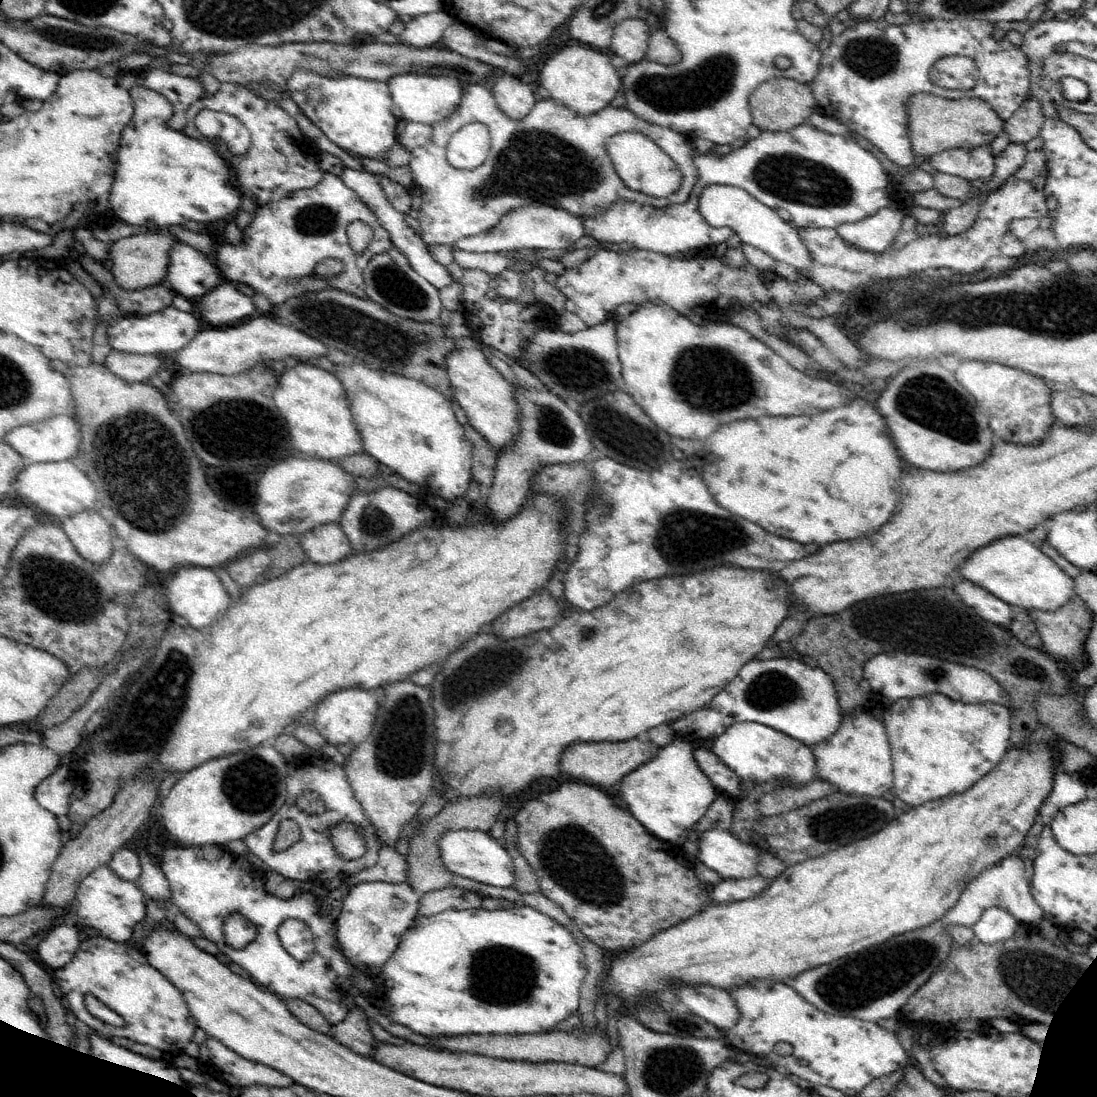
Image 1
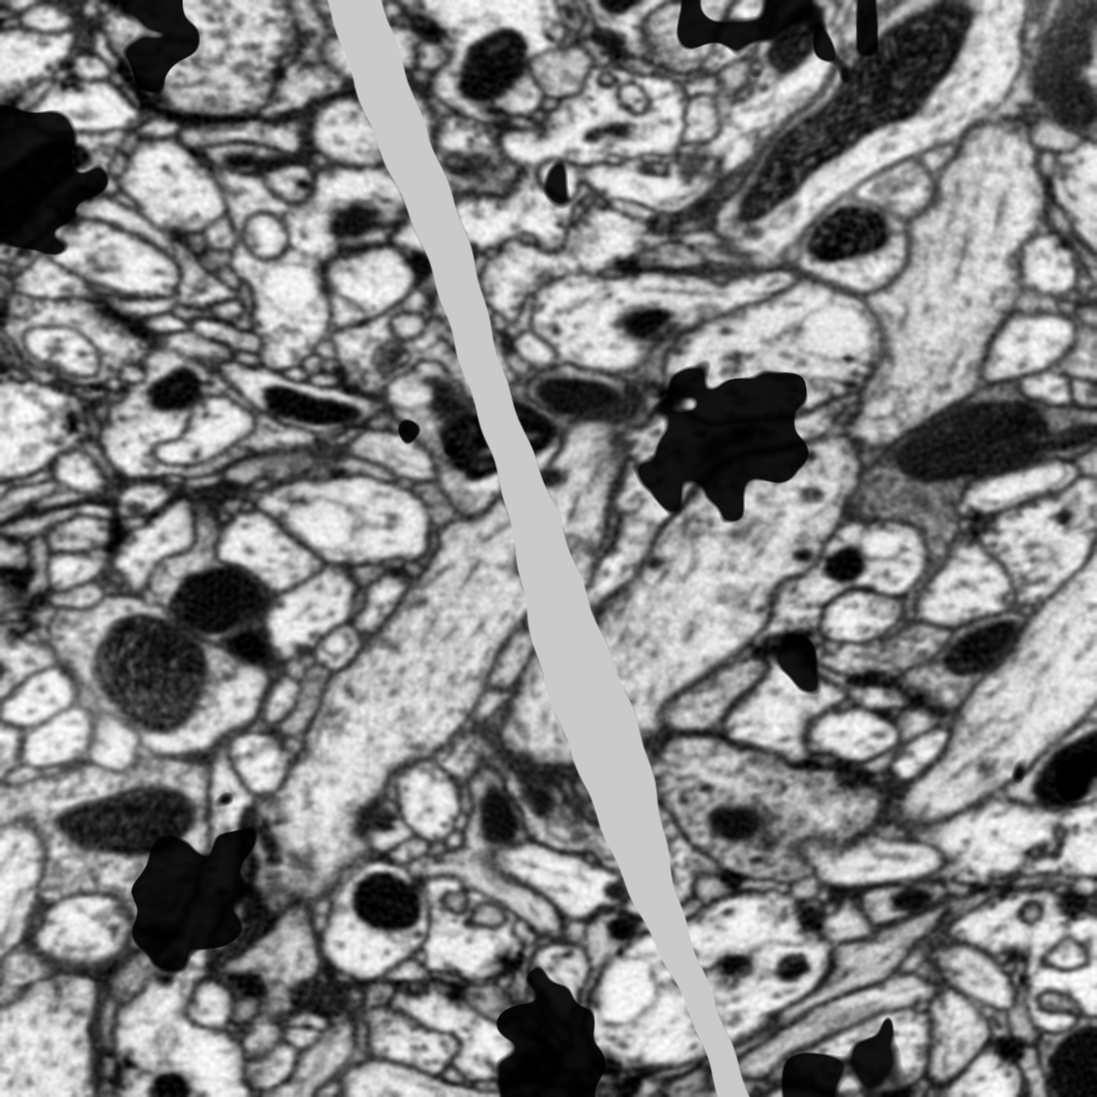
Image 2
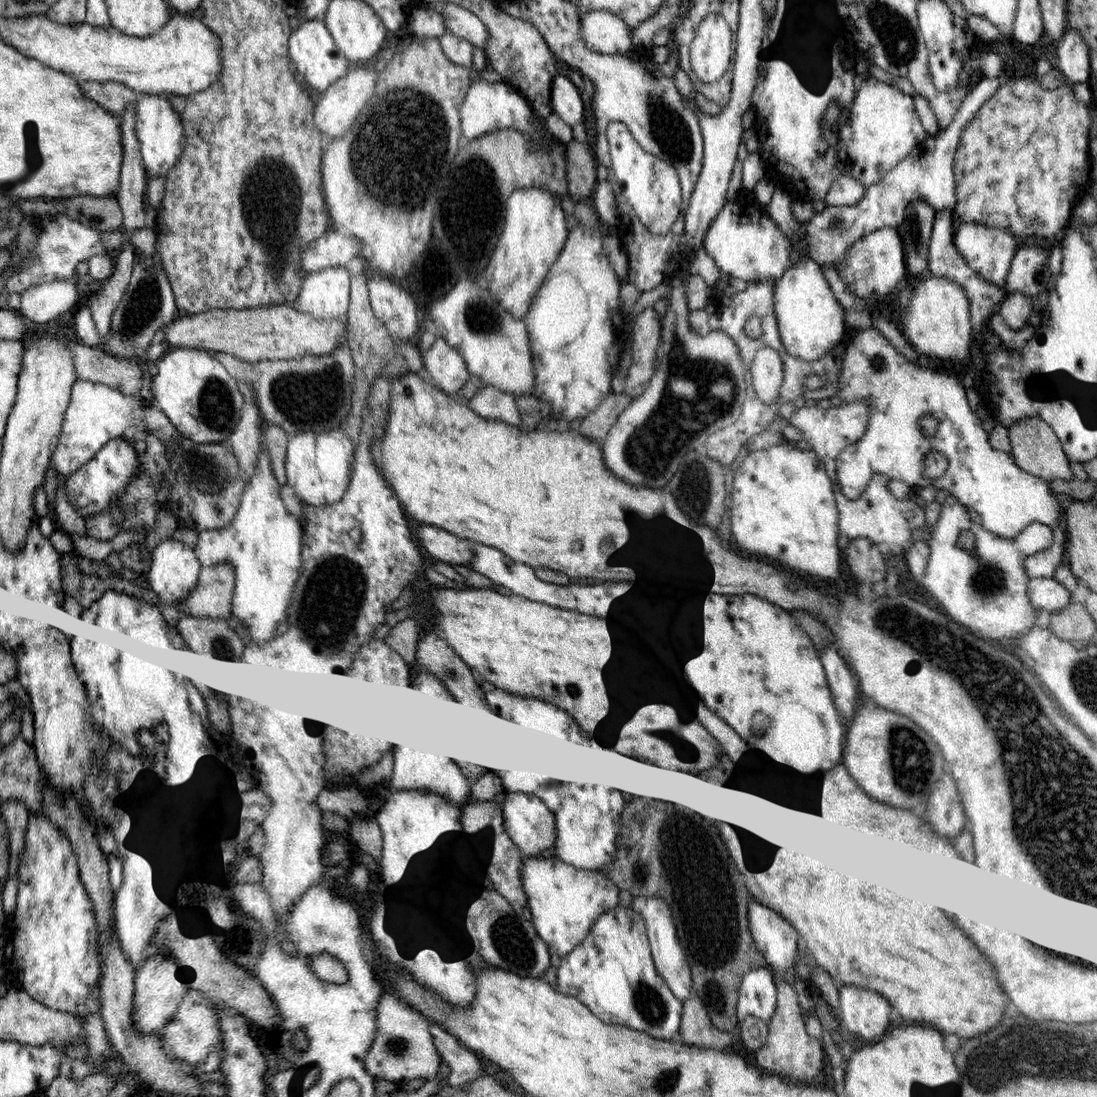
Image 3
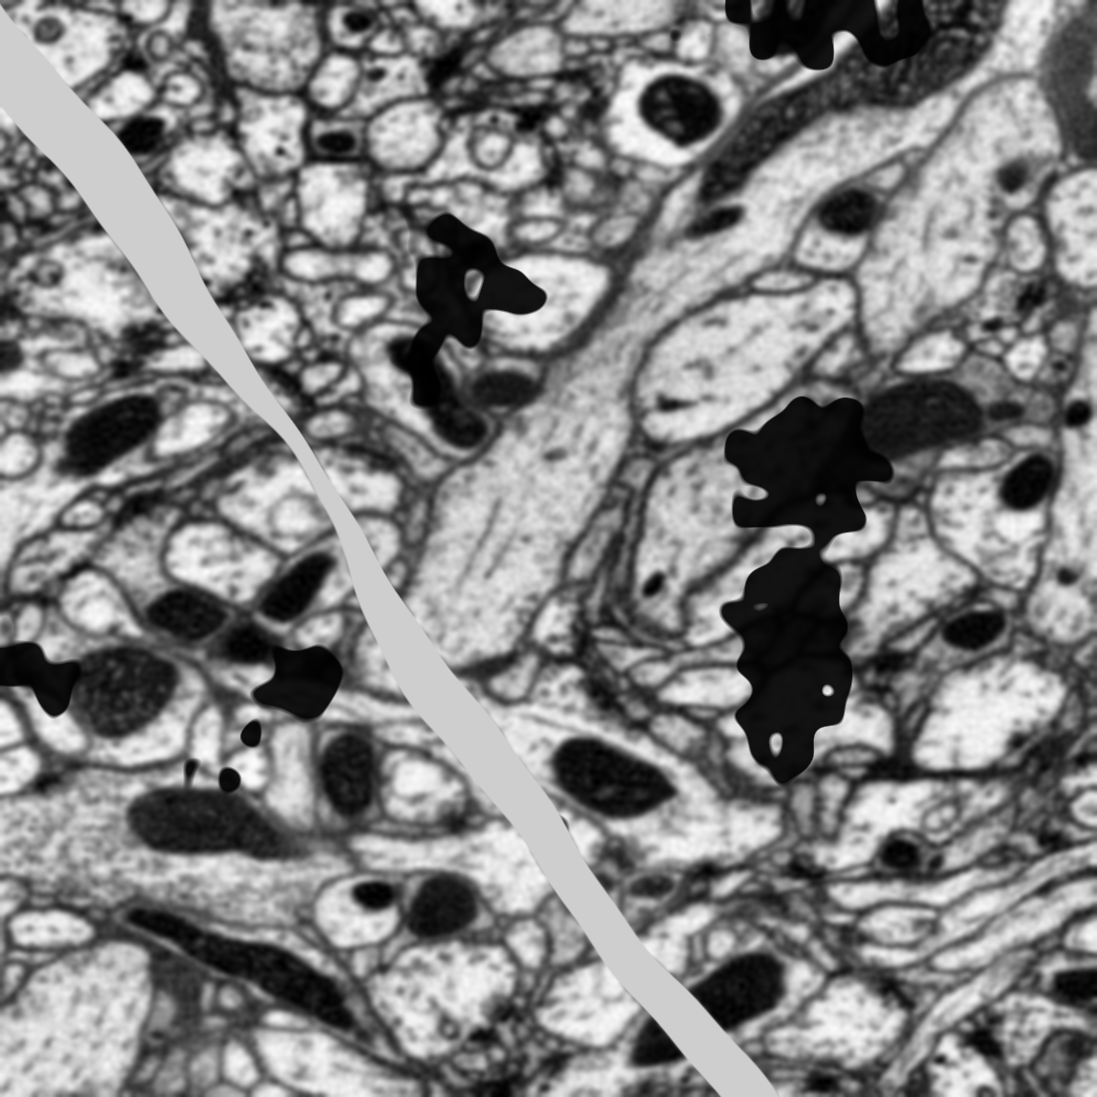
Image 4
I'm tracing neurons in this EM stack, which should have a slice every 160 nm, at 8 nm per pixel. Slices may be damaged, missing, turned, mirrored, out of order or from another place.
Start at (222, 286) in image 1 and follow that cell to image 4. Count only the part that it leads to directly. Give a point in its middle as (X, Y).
(83, 514)

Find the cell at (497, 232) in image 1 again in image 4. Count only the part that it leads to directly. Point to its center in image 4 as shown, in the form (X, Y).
(313, 265)

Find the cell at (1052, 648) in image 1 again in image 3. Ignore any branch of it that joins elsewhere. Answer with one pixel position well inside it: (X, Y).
(789, 1051)

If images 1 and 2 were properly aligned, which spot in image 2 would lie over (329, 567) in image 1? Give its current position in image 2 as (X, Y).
(352, 678)

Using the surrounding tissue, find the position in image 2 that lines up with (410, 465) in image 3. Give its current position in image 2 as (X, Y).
(418, 693)

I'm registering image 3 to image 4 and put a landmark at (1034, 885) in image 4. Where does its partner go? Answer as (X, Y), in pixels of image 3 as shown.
(234, 1079)

